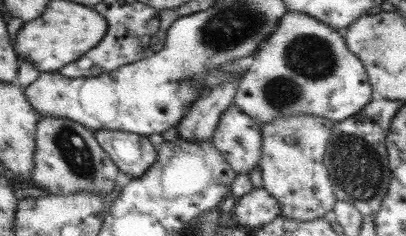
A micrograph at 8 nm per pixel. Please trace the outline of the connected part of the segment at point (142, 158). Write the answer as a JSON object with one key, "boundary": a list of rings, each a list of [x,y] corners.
{"boundary":[[[103,128],[94,137],[118,170],[131,178],[142,176],[156,160],[157,151],[146,136]]]}

